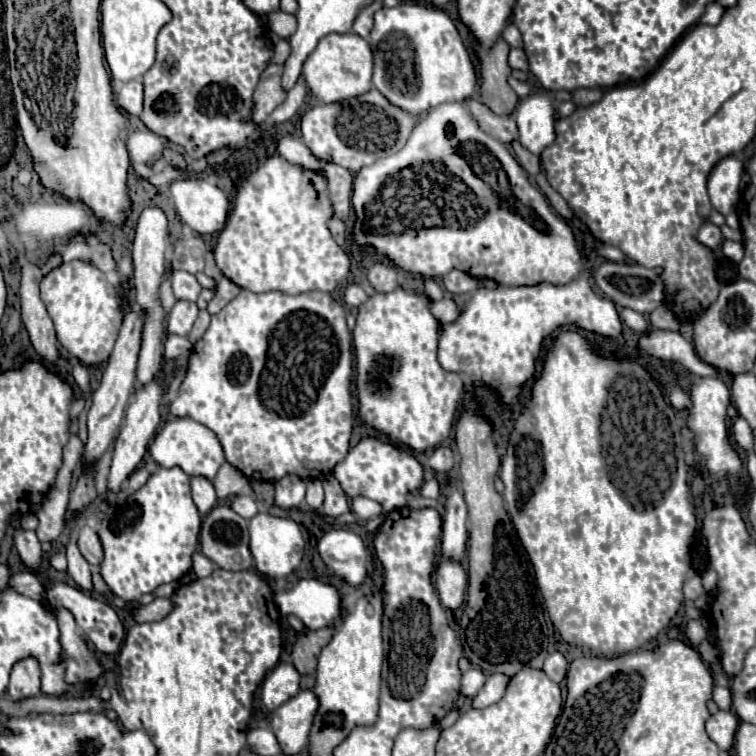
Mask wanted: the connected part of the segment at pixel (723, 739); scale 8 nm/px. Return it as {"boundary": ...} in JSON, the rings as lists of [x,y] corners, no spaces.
{"boundary":[[[717,710],[711,714],[705,722],[709,738],[721,748],[721,750],[731,750],[733,746],[733,736],[739,726],[737,716],[731,710]]]}

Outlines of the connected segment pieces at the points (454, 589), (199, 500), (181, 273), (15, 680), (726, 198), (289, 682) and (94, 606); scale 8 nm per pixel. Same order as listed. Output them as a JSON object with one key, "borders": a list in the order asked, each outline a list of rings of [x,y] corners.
{"borders":[[[[441,558],[435,570],[435,584],[441,598],[441,604],[449,610],[455,610],[463,604],[467,588],[467,572],[459,562],[451,558]]],[[[201,476],[191,478],[191,496],[193,496],[193,502],[197,504],[201,516],[205,516],[217,502],[213,482],[209,478],[201,478]]],[[[173,270],[171,272],[171,286],[173,286],[173,294],[177,300],[195,302],[199,292],[201,292],[201,286],[195,280],[195,276],[185,272],[185,270]]],[[[25,658],[13,666],[7,696],[11,700],[25,700],[41,696],[41,670],[35,658]]],[[[731,154],[731,156],[721,158],[713,166],[707,178],[707,190],[711,196],[711,204],[723,216],[727,216],[737,204],[741,174],[743,174],[743,162]]],[[[279,662],[263,680],[261,700],[273,712],[277,706],[287,702],[299,692],[299,672],[291,662]]],[[[57,582],[57,584],[53,586],[53,590],[47,592],[47,600],[49,600],[49,604],[51,604],[53,608],[59,608],[59,606],[69,608],[69,610],[73,612],[75,620],[77,620],[77,626],[81,628],[81,632],[85,634],[85,638],[87,638],[91,644],[95,644],[97,650],[101,650],[101,652],[105,652],[105,654],[115,654],[115,652],[119,652],[121,642],[123,642],[123,638],[125,638],[125,628],[123,628],[119,616],[115,614],[115,610],[113,610],[107,602],[101,602],[99,596],[91,596],[89,592],[83,592],[83,590],[79,590],[79,588],[75,590],[73,586],[69,586],[69,584],[65,584],[65,582]]]]}

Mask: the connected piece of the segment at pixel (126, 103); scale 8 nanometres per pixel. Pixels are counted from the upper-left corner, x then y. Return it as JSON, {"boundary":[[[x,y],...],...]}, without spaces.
{"boundary":[[[133,80],[127,82],[119,92],[117,92],[117,102],[119,106],[133,116],[139,116],[143,110],[143,82]]]}

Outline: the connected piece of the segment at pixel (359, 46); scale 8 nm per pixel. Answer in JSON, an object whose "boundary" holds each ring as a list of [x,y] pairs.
{"boundary":[[[349,32],[349,34],[327,34],[319,40],[317,48],[309,54],[303,64],[303,78],[309,92],[319,98],[323,104],[343,102],[345,98],[355,98],[371,90],[373,74],[373,54],[367,40]]]}

